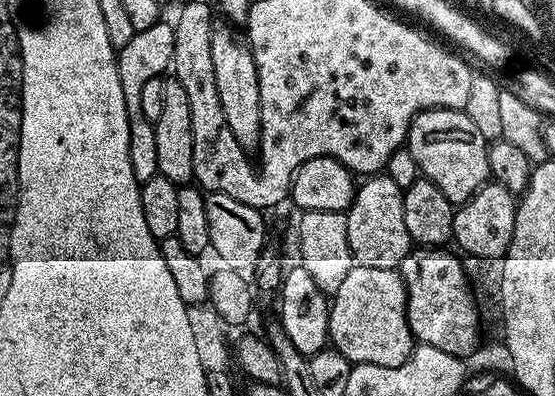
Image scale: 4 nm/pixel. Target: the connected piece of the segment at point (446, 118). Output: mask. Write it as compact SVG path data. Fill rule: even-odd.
M432 107L430 111L419 112L409 126L407 146L411 157L415 157L418 172L424 178L430 179L435 185L439 185L443 197L447 197L447 201L451 201L454 205L467 202L484 183L490 182L489 143L486 142L482 133L479 133L478 126L471 121L471 117L467 115L464 109L452 111L442 107Z

